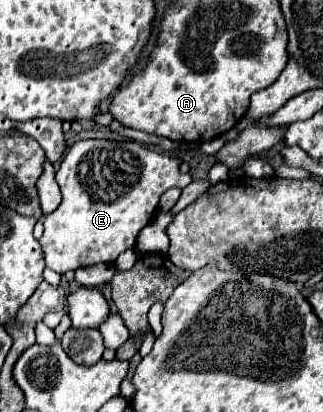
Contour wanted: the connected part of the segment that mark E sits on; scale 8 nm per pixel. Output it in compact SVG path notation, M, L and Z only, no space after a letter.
M86 139L74 143L60 161L56 171L56 183L62 191L60 207L50 213L44 221L44 235L40 237L46 267L64 275L78 267L88 267L96 263L114 263L116 257L134 247L136 237L142 227L146 227L156 215L158 199L170 187L183 189L192 182L190 173L180 173L180 159L164 153L154 153L136 141L106 141L106 139Z

